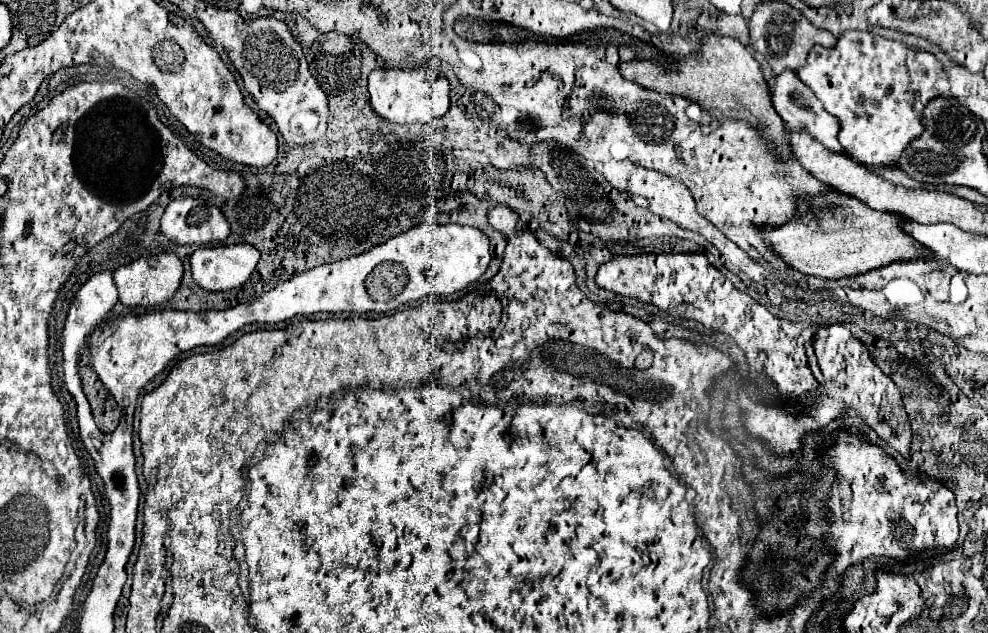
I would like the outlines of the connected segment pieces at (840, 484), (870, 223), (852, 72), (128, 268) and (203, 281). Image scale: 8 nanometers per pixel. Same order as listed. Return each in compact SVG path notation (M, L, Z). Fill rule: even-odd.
M837 432L837 444L833 444L827 452L823 452L823 462L837 472L837 480L833 484L831 500L827 502L831 510L831 530L825 534L831 540L831 546L837 548L839 556L823 576L822 584L827 587L841 587L846 570L861 564L867 558L883 556L891 560L899 560L907 564L913 556L925 550L951 550L959 538L957 526L957 506L955 496L949 488L945 488L935 478L905 478L891 456L887 456L879 446L867 444L865 438L855 434L845 436Z
M831 188L829 194L805 196L805 202L799 202L793 218L783 224L765 224L759 228L759 234L773 254L795 272L839 280L861 276L893 262L905 262L913 258L931 260L933 252L929 252L929 248L925 250L923 244L917 244L917 240L913 240L913 236L903 230L905 220L907 218L897 212L873 210L861 200ZM803 214L809 214L811 220L803 220Z
M845 32L837 40L835 48L813 48L807 56L805 68L799 70L799 78L815 92L825 108L841 120L841 146L853 156L853 160L883 168L901 156L901 150L909 146L909 140L921 136L921 110L931 98L935 98L933 84L939 76L943 76L941 66L931 54L913 52L905 44L885 40L869 32Z
M159 254L153 258L139 258L131 264L125 264L113 272L115 284L119 288L119 300L127 308L159 308L173 300L181 278L183 278L183 264L175 254Z
M249 244L197 248L191 256L193 280L209 292L241 288L255 272L259 262L257 248Z

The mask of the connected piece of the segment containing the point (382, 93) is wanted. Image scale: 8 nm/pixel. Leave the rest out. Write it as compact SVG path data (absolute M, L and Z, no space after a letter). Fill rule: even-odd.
M375 70L369 74L369 96L373 112L393 124L425 124L431 118L441 118L449 110L449 82L445 78L429 76L425 70Z

